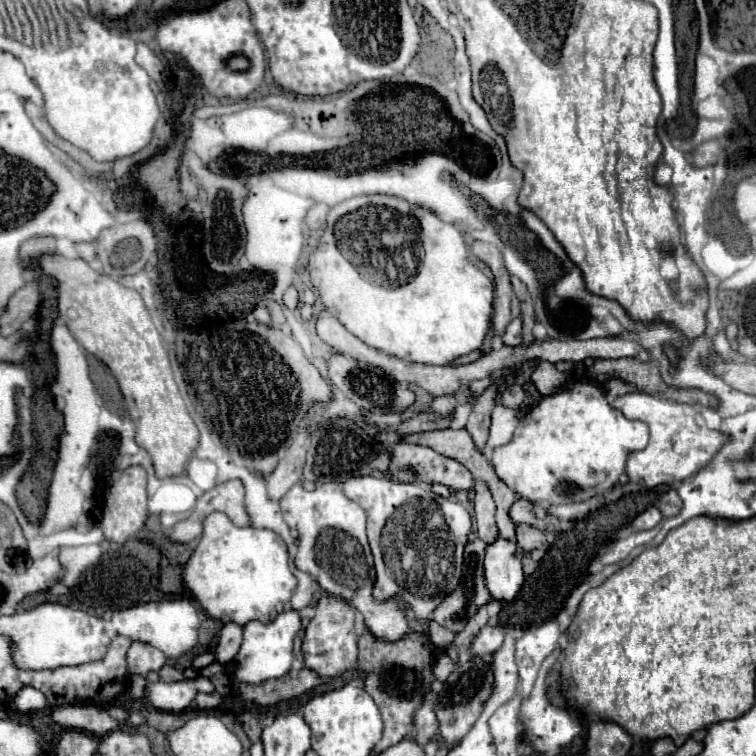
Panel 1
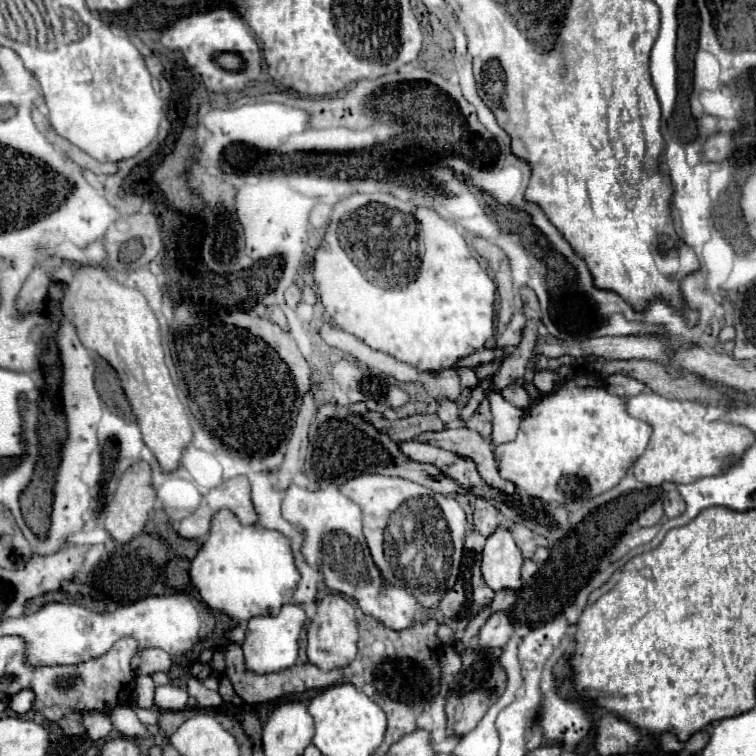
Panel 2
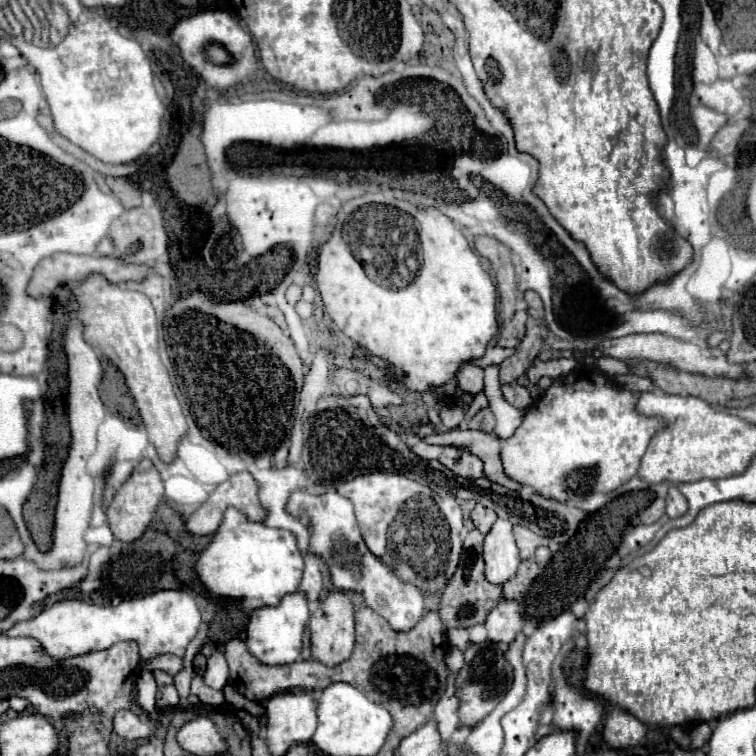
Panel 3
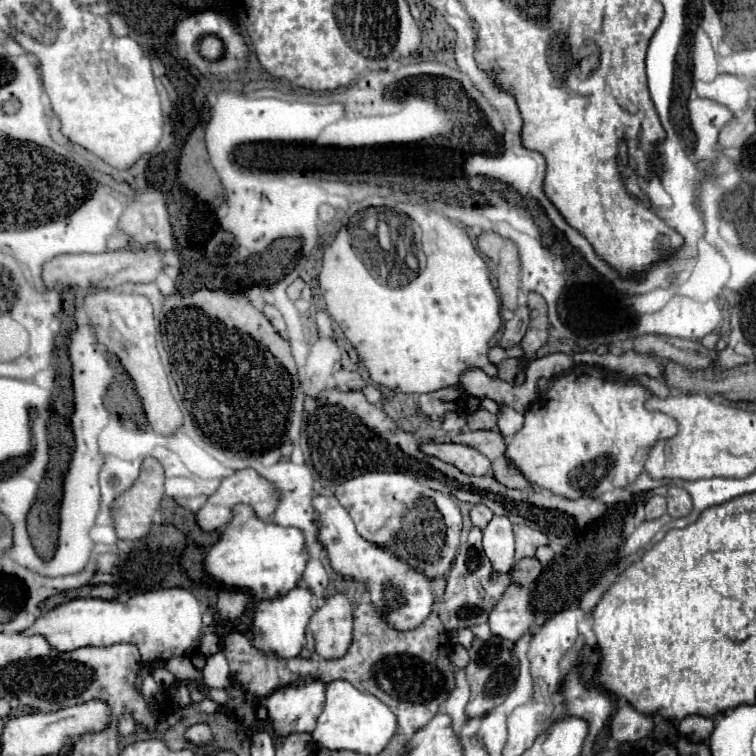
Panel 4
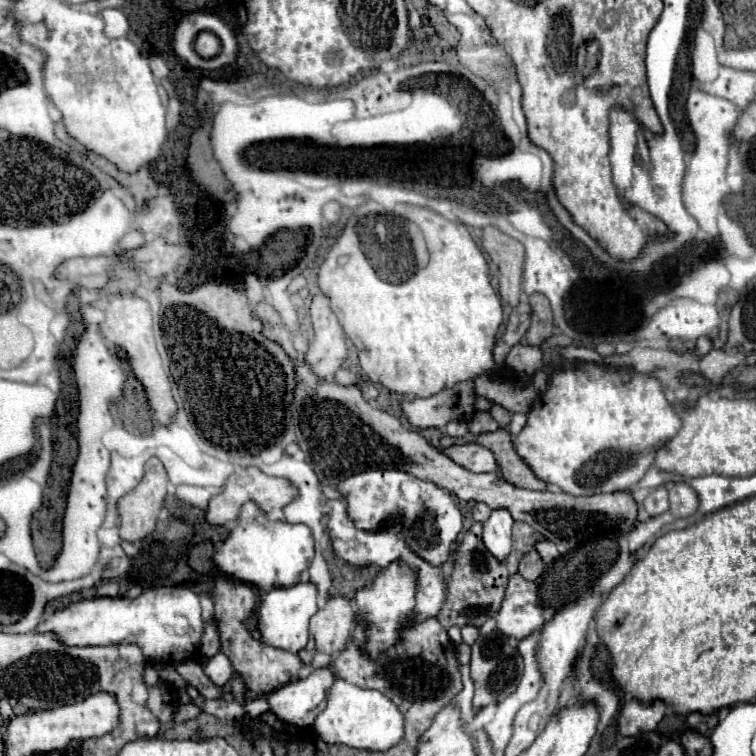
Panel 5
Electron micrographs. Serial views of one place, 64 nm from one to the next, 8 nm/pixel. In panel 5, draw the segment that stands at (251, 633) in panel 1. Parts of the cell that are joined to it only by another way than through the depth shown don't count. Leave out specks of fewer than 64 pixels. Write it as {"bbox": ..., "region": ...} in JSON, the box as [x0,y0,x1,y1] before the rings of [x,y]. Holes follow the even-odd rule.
{"bbox":[258,582,318,654],"region":[[[298,582],[288,588],[276,586],[276,588],[268,590],[258,608],[258,630],[262,632],[262,642],[288,650],[292,654],[298,654],[298,650],[302,650],[306,646],[308,636],[310,636],[308,620],[318,610],[316,596],[318,596],[318,588],[312,582]]]}

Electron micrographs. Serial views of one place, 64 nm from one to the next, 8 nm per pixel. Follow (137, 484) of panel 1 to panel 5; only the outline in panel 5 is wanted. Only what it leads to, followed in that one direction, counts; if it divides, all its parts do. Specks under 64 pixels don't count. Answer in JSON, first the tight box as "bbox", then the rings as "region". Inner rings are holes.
{"bbox":[118,458,168,542],"region":[[[150,458],[142,482],[118,502],[120,538],[136,542],[154,532],[166,498],[168,476],[158,458]]]}

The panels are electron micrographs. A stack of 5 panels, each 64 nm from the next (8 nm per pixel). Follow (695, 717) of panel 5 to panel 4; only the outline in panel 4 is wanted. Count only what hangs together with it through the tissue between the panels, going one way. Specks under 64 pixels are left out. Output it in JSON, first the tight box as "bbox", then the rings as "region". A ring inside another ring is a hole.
{"bbox":[678,716,714,742],"region":[[[686,716],[678,730],[684,734],[684,736],[690,736],[692,734],[692,740],[694,742],[704,742],[706,736],[712,734],[714,730],[714,720],[712,718],[704,718],[704,716]]]}

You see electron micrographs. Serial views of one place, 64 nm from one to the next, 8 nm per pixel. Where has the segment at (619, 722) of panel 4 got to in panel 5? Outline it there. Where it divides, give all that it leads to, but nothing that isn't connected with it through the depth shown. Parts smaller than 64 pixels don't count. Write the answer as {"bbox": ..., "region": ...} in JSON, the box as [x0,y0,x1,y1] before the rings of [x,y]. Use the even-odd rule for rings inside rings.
{"bbox":[618,700,668,736],"region":[[[628,700],[622,704],[618,716],[618,732],[622,736],[636,736],[656,730],[656,726],[666,714],[666,708],[668,706],[662,700],[654,700],[650,704],[644,704],[640,700]]]}

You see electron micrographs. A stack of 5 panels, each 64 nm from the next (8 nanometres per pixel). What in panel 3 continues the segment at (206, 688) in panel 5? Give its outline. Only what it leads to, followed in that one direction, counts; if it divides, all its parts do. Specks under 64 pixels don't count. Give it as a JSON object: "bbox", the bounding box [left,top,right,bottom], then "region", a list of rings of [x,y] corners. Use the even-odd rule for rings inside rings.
{"bbox":[144,654,184,674],"region":[[[162,654],[162,656],[156,656],[156,658],[152,658],[152,660],[146,660],[144,662],[144,668],[146,670],[156,670],[156,668],[160,668],[160,670],[164,670],[164,672],[168,672],[168,674],[178,674],[182,668],[184,668],[184,664],[182,664],[182,658],[178,658],[178,656],[172,656],[172,654]]]}

